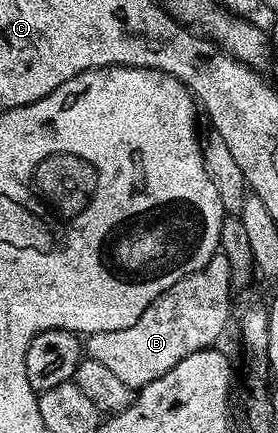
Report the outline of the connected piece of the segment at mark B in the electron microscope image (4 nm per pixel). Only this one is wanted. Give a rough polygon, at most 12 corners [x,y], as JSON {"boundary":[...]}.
{"boundary":[[212,256],[134,326],[91,333],[87,359],[130,389],[217,343],[234,312]]}

